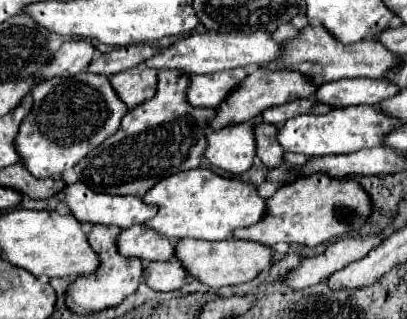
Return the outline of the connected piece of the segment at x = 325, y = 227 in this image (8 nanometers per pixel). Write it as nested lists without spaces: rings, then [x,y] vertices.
[[[316,172],[282,186],[272,198],[268,198],[268,212],[262,222],[254,224],[252,228],[236,230],[234,238],[254,240],[266,246],[274,246],[278,242],[318,246],[360,232],[372,210],[374,204],[370,194],[354,178],[334,180],[328,174]]]

